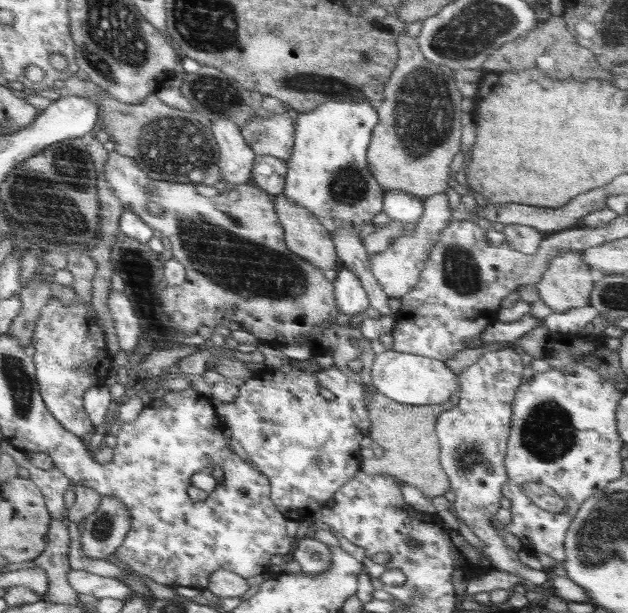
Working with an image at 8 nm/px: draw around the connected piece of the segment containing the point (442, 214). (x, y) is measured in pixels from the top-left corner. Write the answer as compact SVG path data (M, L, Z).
M444 193L426 197L422 202L424 210L414 223L415 231L411 235L398 237L385 251L370 257L371 273L389 297L400 298L414 289L424 268L426 257L430 257L432 245L441 236L445 226L454 219L448 197Z

